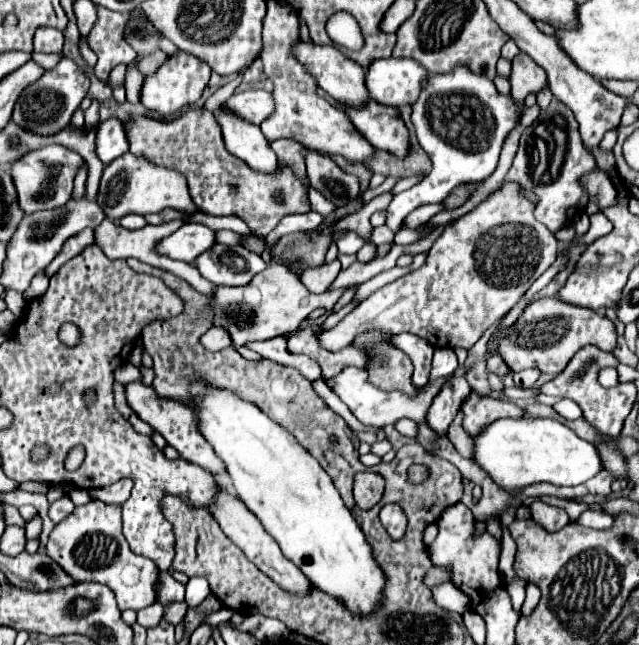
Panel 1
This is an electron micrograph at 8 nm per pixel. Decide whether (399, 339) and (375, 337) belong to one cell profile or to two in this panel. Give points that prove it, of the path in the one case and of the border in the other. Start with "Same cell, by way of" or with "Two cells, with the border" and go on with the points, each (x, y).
Two cells, with the border (391, 335), (388, 337), (388, 342), (394, 344), (397, 349), (402, 350), (402, 352), (405, 352), (410, 357), (413, 364), (412, 382), (419, 389)

